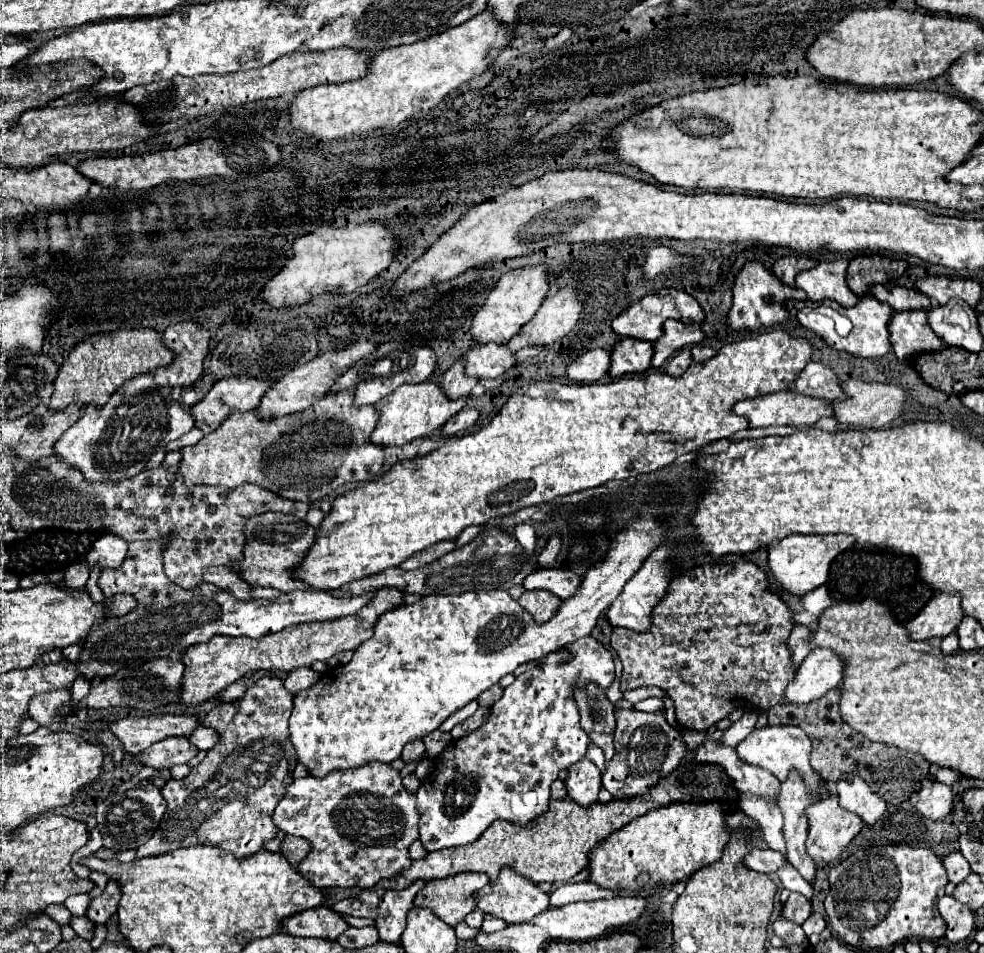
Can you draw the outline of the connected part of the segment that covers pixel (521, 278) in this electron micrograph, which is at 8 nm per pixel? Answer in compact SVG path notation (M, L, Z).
M545 265L523 267L523 269L505 273L497 281L495 289L489 293L485 303L481 305L481 309L473 315L471 329L469 329L473 341L475 343L497 343L497 345L509 343L509 339L515 337L519 333L519 329L537 313L547 291L549 291L549 285L547 285L547 267Z

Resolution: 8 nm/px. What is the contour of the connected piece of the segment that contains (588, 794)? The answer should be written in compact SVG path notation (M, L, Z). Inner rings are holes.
M581 759L577 765L569 767L569 777L565 779L565 787L569 797L577 805L589 807L597 801L601 789L601 771L589 759Z

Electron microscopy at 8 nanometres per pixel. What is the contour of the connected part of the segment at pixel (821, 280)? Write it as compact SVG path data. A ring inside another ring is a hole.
M835 259L819 263L815 269L801 271L797 275L797 287L807 293L811 301L833 299L841 307L853 307L857 297L845 283L849 259Z

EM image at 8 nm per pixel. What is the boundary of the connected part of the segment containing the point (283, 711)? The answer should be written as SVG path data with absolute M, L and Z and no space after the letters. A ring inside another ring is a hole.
M261 677L255 681L241 699L215 705L205 717L203 725L219 731L219 743L209 749L207 757L191 769L191 773L181 779L169 779L165 783L163 797L167 799L167 811L159 823L155 835L137 849L137 857L165 855L191 845L215 845L225 851L231 851L237 859L245 859L263 849L265 841L277 837L277 825L273 823L273 811L285 795L285 787L293 781L289 767L295 767L295 751L289 741L287 721L293 709L293 695L283 687L283 681L277 677Z

